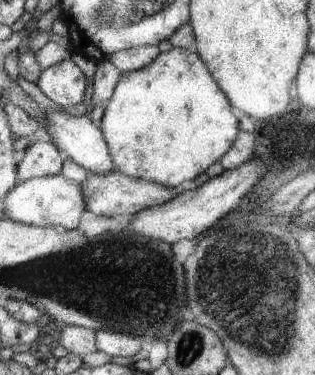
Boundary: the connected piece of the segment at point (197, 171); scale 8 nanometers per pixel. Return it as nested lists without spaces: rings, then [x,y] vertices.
[[[174,46],[160,53],[150,66],[121,74],[113,95],[105,102],[100,122],[116,171],[133,179],[156,181],[175,189],[183,182],[198,178],[222,159],[240,134],[240,114],[212,76],[203,57],[197,51]]]

